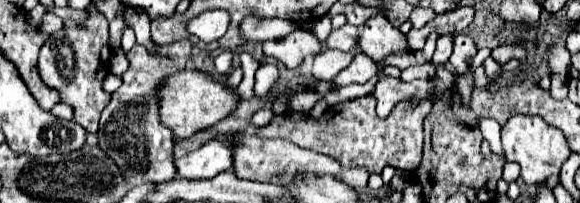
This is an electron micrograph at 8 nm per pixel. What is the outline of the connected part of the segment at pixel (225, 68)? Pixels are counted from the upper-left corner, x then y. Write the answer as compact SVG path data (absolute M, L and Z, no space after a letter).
M229 50L221 52L217 58L215 58L215 70L221 74L221 76L227 76L231 72L231 60L233 60L233 54Z

